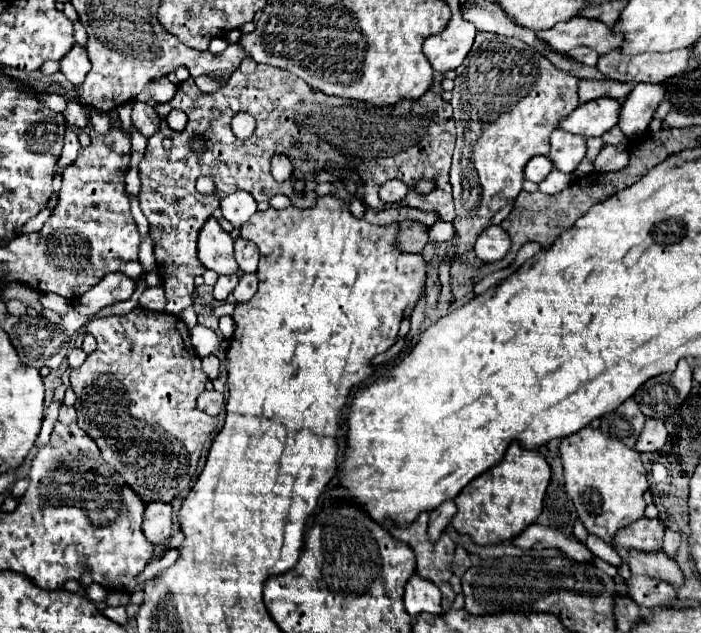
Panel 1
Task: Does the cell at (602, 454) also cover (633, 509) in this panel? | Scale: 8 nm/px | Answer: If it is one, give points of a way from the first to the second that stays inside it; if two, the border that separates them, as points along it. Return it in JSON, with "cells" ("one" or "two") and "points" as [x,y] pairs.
{"cells":"one","points":[[607,489]]}

